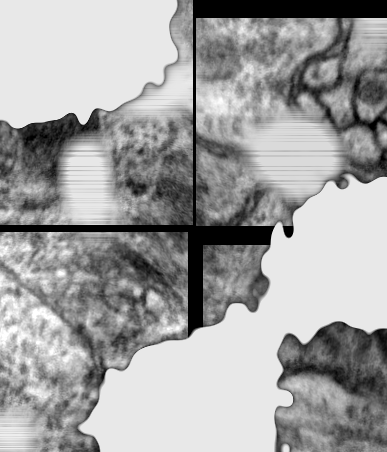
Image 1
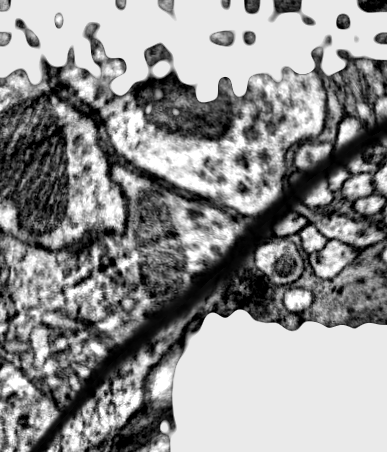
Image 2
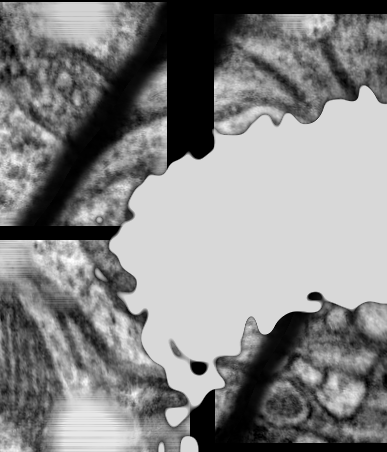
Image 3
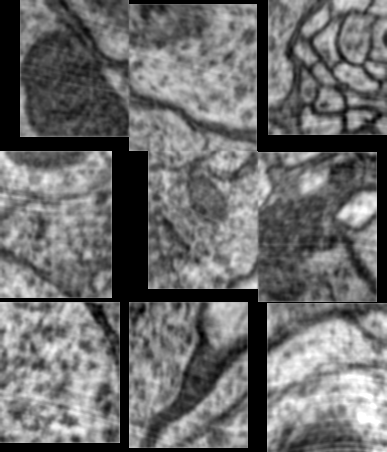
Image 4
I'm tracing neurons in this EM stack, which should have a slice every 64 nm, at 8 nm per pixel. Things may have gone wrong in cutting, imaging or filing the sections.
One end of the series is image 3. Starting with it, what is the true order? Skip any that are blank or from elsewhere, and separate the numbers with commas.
3, 2, 1, 4

